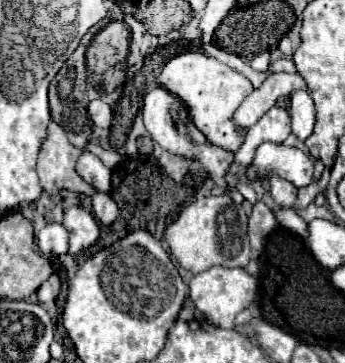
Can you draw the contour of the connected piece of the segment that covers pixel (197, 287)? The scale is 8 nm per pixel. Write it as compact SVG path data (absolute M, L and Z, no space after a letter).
M214 266L202 274L196 274L190 284L190 300L194 306L206 316L206 320L218 328L234 328L234 318L238 312L250 306L250 302L256 298L258 282L254 276L250 276L242 268L222 268Z

